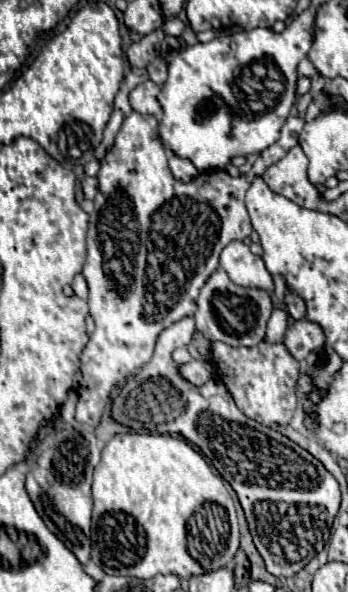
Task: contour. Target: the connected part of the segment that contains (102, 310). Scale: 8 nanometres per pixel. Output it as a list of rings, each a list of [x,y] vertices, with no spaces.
[[[131,111],[123,119],[113,147],[101,159],[101,169],[97,173],[99,193],[93,199],[95,209],[89,215],[87,261],[83,265],[83,277],[89,287],[87,303],[89,313],[95,319],[95,331],[79,355],[83,379],[79,387],[75,421],[91,427],[99,425],[113,387],[151,359],[157,335],[167,325],[195,313],[199,289],[219,267],[219,253],[223,251],[223,247],[231,241],[241,241],[251,233],[251,221],[245,209],[245,191],[249,189],[255,175],[263,175],[265,169],[269,169],[291,147],[297,145],[303,123],[305,121],[291,115],[281,129],[281,139],[259,153],[249,173],[231,177],[227,171],[209,171],[207,175],[199,175],[193,181],[183,183],[177,181],[167,167],[167,153],[161,139],[157,137],[157,119],[151,115],[141,115],[137,111]]]

